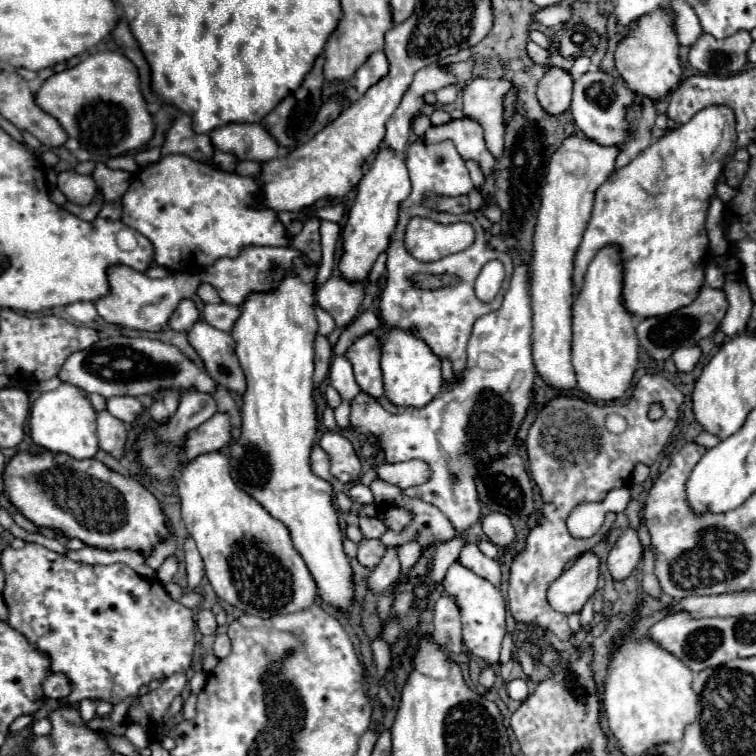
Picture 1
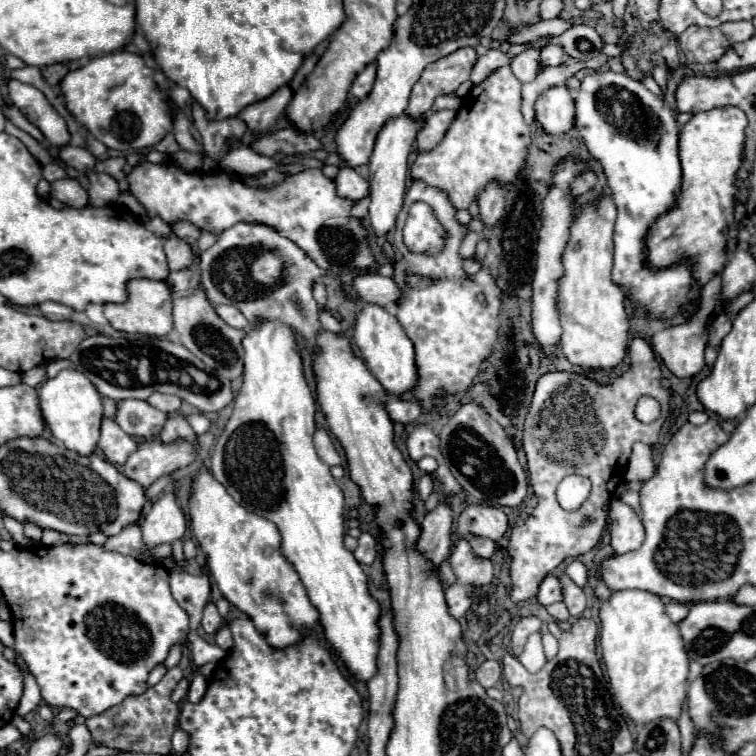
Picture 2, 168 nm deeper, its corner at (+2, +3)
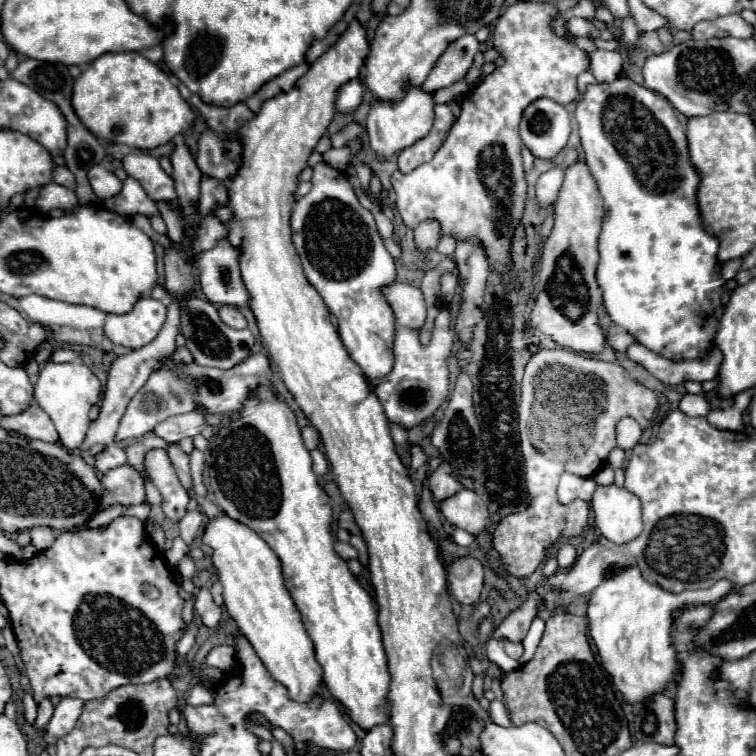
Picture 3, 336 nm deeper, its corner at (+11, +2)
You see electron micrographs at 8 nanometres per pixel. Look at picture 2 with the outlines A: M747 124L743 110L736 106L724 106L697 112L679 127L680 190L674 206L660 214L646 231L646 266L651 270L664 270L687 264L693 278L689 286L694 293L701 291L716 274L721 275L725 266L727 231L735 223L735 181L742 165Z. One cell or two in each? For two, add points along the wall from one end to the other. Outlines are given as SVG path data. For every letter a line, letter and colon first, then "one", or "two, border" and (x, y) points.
A: one

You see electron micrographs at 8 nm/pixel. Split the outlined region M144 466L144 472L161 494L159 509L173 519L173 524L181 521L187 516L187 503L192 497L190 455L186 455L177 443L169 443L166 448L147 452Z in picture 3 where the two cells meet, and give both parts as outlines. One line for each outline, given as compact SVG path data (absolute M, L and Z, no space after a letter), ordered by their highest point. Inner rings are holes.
M169 443L166 450L171 458L171 462L173 462L179 482L187 492L191 492L193 479L190 473L190 455L186 455L184 451L178 447L177 443Z
M155 448L147 452L144 466L144 472L161 494L162 502L159 509L163 510L169 519L173 519L173 524L181 521L187 516L187 503L192 493L187 492L179 482L166 448Z

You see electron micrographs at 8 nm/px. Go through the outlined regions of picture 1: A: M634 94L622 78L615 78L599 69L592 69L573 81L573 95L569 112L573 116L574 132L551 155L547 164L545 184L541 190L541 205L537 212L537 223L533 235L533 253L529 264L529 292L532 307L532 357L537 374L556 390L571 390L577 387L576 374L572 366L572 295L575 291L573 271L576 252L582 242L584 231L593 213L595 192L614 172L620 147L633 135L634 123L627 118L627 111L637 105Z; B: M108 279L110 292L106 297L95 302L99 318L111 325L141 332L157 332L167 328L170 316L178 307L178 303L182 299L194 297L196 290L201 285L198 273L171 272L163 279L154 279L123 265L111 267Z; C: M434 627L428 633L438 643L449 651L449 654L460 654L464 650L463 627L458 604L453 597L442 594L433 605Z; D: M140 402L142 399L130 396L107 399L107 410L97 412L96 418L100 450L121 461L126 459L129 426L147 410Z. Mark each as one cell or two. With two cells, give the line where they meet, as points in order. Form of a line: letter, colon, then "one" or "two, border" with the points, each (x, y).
A: two, border (577, 132), (598, 144), (619, 147)
B: one
C: one
D: two, border (106, 410), (118, 418), (129, 425)

